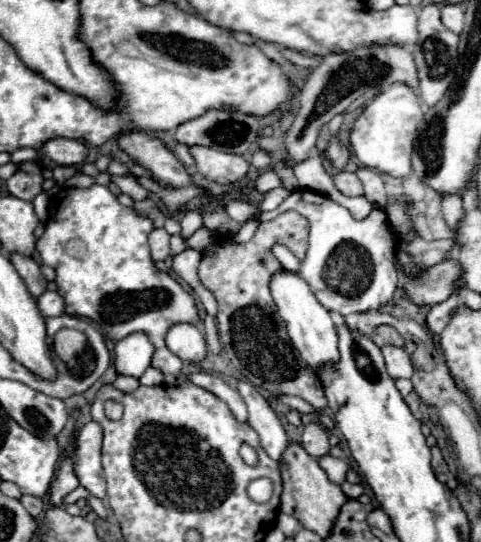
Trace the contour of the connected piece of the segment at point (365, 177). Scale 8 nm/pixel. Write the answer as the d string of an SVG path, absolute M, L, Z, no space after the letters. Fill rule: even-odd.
M359 168L355 174L357 174L357 178L363 182L365 198L367 198L373 206L383 208L389 198L387 198L387 194L385 194L385 186L383 186L381 176L379 176L375 170L371 170L371 168Z

